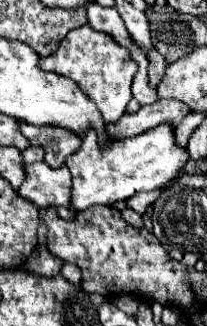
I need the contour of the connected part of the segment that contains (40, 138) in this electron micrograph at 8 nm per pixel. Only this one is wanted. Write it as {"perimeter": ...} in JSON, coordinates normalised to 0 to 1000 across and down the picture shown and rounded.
{"perimeter":[[[87,365],[87,383],[97,383],[97,402],[145,426],[155,445],[213,451],[222,463],[213,494],[242,512],[300,512],[309,494],[348,469],[367,469],[396,445],[396,420],[309,390],[261,390],[261,383],[174,390],[155,377],[126,377],[116,365]]]}

